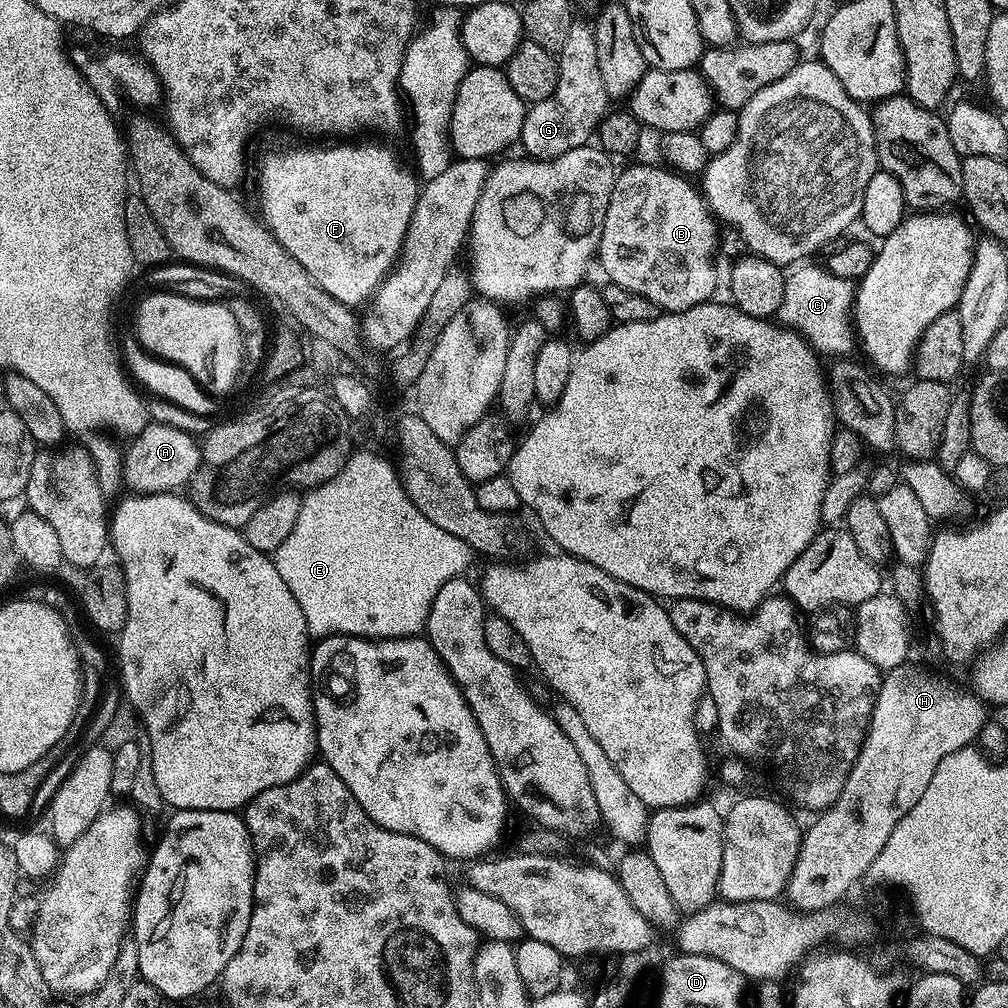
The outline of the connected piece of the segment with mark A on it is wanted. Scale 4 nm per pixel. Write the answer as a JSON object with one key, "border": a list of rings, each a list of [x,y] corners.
{"border":[[[149,422],[137,436],[131,437],[124,454],[123,483],[132,487],[131,491],[145,496],[172,494],[183,489],[192,479],[200,465],[201,445],[188,432],[175,428],[172,424]]]}

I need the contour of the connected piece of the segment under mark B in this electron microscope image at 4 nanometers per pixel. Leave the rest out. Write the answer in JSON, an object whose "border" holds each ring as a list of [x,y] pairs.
{"border":[[[632,164],[625,172],[621,171],[612,183],[610,206],[606,206],[606,218],[602,226],[602,238],[598,249],[598,264],[604,267],[607,279],[618,286],[626,286],[626,290],[634,290],[634,294],[642,294],[642,298],[650,298],[664,312],[681,312],[699,304],[707,304],[713,299],[712,291],[716,288],[716,264],[712,259],[718,256],[718,224],[714,219],[703,195],[691,188],[685,177],[669,170],[667,167],[655,168],[652,164]]]}

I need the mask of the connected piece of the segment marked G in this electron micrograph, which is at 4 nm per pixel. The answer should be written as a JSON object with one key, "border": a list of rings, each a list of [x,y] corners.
{"border":[[[573,21],[565,45],[556,54],[559,66],[558,86],[550,98],[531,105],[524,114],[519,143],[529,157],[537,160],[553,160],[575,148],[583,148],[593,139],[600,121],[607,115],[610,97],[602,84],[598,69],[595,31],[588,25]]]}

